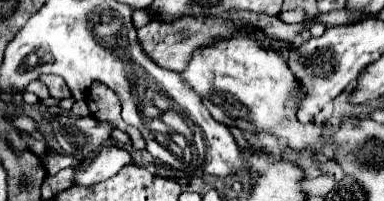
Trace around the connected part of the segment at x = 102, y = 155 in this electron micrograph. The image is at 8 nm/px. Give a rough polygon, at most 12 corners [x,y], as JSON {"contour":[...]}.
{"contour":[[104,147],[88,167],[76,165],[74,185],[94,185],[130,163],[130,153]]}

